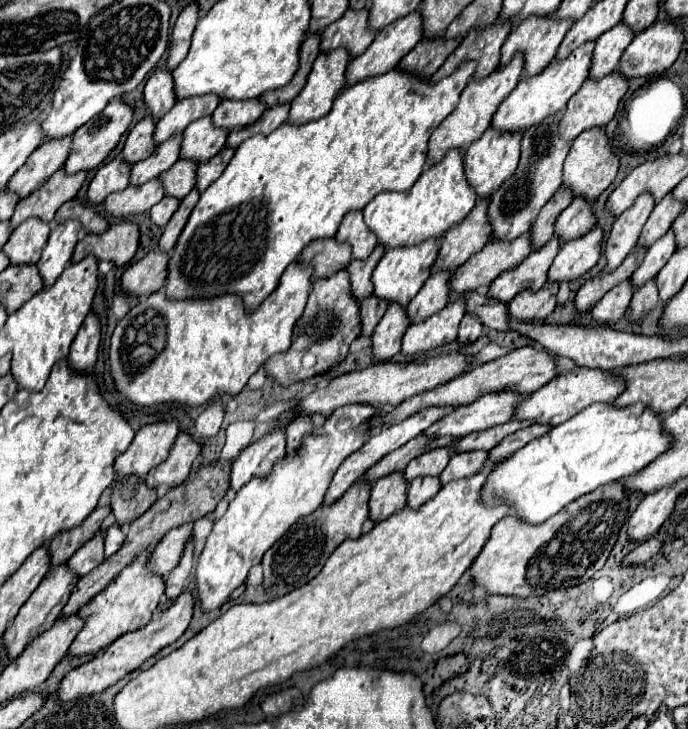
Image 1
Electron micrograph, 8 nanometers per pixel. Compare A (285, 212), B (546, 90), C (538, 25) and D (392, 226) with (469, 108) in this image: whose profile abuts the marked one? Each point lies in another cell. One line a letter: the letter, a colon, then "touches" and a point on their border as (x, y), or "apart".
A: touches (441, 121)
B: touches (502, 101)
C: touches (512, 60)
D: touches (445, 155)

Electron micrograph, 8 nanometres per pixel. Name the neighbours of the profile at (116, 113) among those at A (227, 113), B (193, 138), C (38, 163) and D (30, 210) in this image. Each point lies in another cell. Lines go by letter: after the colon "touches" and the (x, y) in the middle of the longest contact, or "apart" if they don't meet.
A: apart
B: apart
C: touches (68, 152)
D: touches (73, 173)

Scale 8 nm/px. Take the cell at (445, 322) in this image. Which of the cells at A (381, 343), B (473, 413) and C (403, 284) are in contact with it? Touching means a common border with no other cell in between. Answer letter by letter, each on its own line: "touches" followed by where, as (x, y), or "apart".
A: touches (402, 337)
B: apart
C: apart

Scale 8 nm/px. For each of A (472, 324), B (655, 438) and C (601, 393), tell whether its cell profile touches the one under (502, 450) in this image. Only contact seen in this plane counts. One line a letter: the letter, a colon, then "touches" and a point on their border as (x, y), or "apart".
A: apart
B: touches (522, 446)
C: touches (541, 424)

